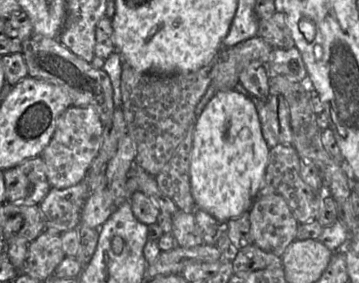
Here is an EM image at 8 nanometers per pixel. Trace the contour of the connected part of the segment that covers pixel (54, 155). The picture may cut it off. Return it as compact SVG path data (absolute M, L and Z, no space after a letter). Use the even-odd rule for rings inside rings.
M70 106L58 118L53 136L41 153L45 173L52 188L65 189L86 176L103 142L104 125L92 106Z

